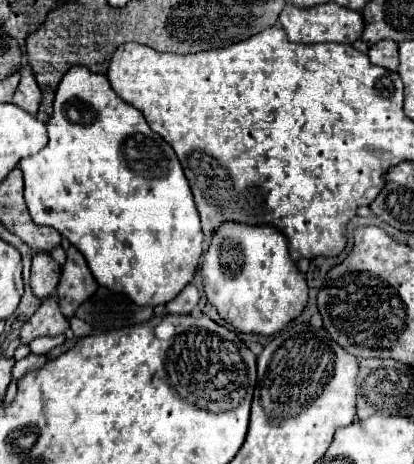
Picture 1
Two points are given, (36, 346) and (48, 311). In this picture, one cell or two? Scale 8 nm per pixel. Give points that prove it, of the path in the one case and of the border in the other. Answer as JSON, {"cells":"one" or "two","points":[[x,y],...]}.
{"cells":"two","points":[[29,344],[33,340],[36,340],[38,337],[41,336],[56,336],[65,334]]}

